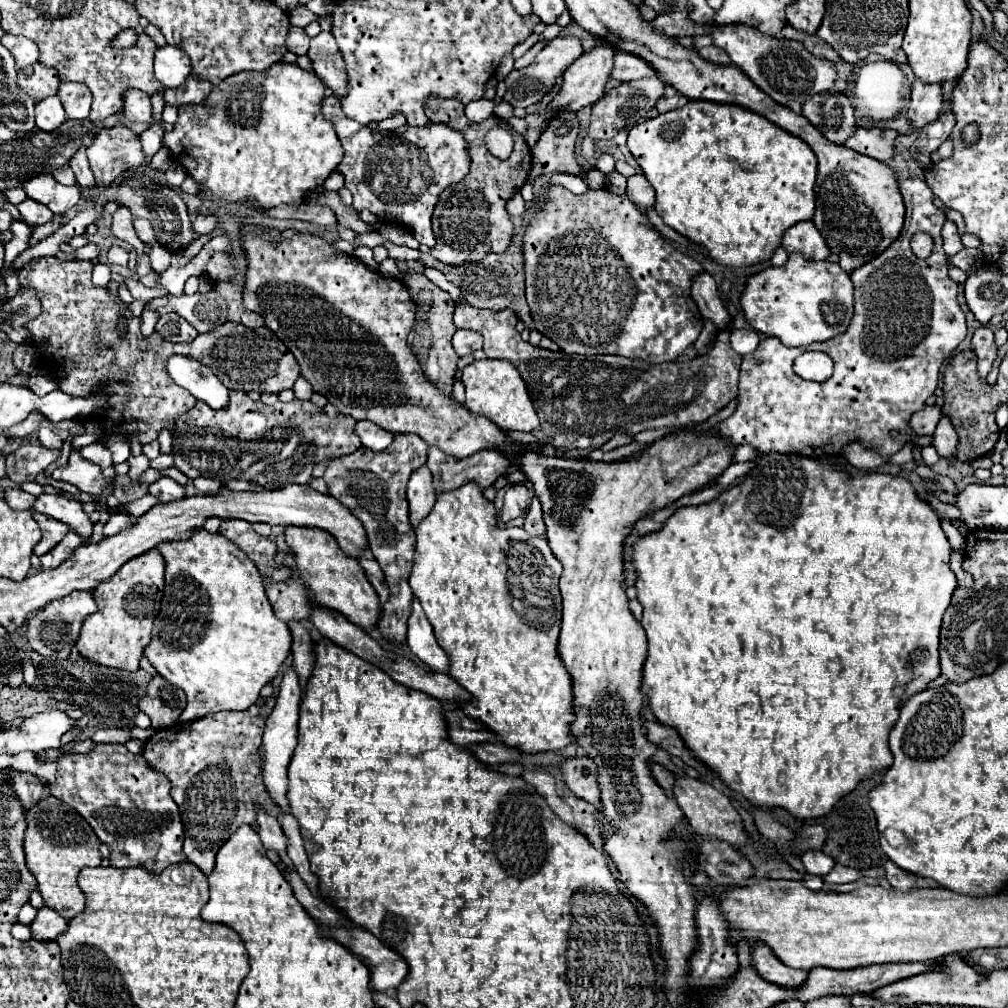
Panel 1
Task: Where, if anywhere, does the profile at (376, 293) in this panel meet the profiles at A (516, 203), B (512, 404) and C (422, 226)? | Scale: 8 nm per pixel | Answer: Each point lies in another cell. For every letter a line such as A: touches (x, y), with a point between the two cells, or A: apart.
A: apart
B: touches (484, 416)
C: apart

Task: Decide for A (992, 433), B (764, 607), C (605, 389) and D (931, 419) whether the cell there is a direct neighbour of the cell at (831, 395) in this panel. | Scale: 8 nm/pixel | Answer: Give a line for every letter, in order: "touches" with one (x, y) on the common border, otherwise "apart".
A: touches (946, 361)
B: touches (790, 453)
C: touches (739, 377)
D: touches (911, 424)

